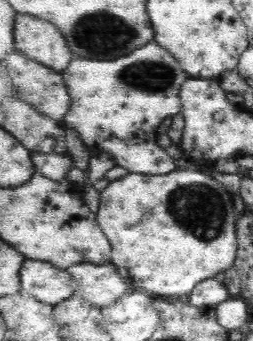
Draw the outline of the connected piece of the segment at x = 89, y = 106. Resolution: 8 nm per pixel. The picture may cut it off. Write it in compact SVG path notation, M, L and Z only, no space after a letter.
M154 40L151 42L146 42L145 46L137 47L135 50L130 51L125 55L113 59L90 59L90 58L79 58L73 56L69 61L69 64L65 67L65 70L60 71L62 80L64 80L64 85L66 86L66 92L68 92L69 98L69 108L63 117L63 126L65 128L73 128L81 140L87 144L87 146L97 146L105 152L111 154L112 159L117 165L123 166L123 168L133 171L137 174L152 174L160 175L167 174L169 171L175 170L177 167L175 165L176 153L170 150L162 149L157 143L157 128L159 124L167 118L167 116L173 116L180 112L180 88L185 82L185 79L189 78L187 74L179 65L174 56L167 50L163 49L161 45L158 45Z

